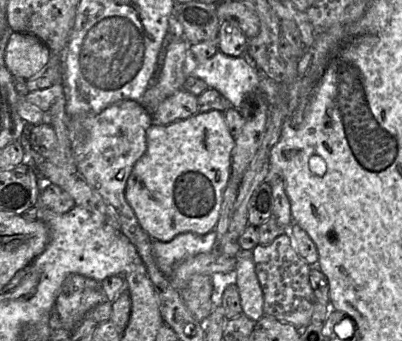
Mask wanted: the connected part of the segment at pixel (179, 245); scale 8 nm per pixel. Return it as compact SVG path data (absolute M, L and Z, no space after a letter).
M216 232L205 235L183 233L169 242L153 240L153 253L160 271L169 278L181 261L200 253L212 252L215 248Z

